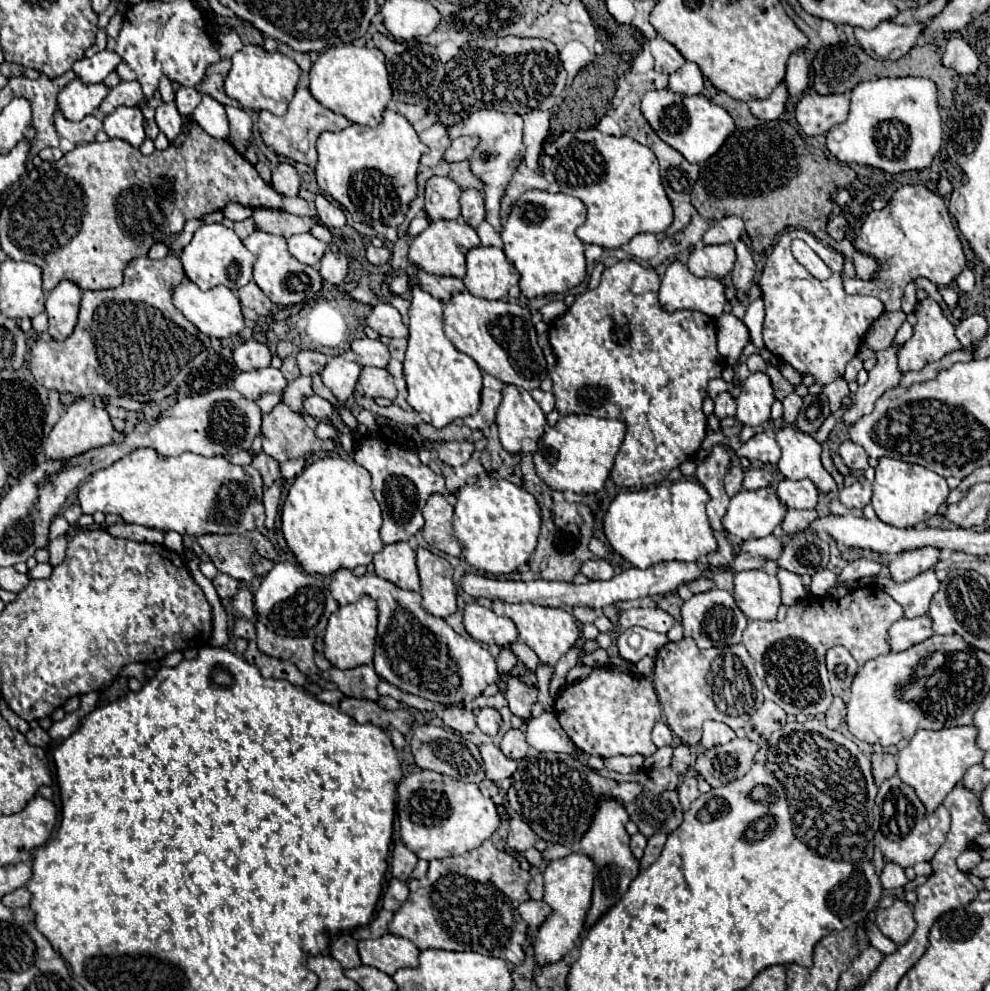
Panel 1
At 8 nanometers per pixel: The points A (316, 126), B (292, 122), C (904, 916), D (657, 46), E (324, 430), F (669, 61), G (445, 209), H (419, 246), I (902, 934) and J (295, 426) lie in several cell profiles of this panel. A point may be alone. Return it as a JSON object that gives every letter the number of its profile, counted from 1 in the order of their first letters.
{"A":1,"B":1,"C":2,"D":3,"E":4,"F":3,"G":5,"H":6,"I":2,"J":7}

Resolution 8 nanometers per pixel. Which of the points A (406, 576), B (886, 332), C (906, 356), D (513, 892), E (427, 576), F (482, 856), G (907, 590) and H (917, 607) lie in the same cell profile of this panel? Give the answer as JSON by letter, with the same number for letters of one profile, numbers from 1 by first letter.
{"A":1,"B":2,"C":3,"D":4,"E":5,"F":4,"G":6,"H":6}

